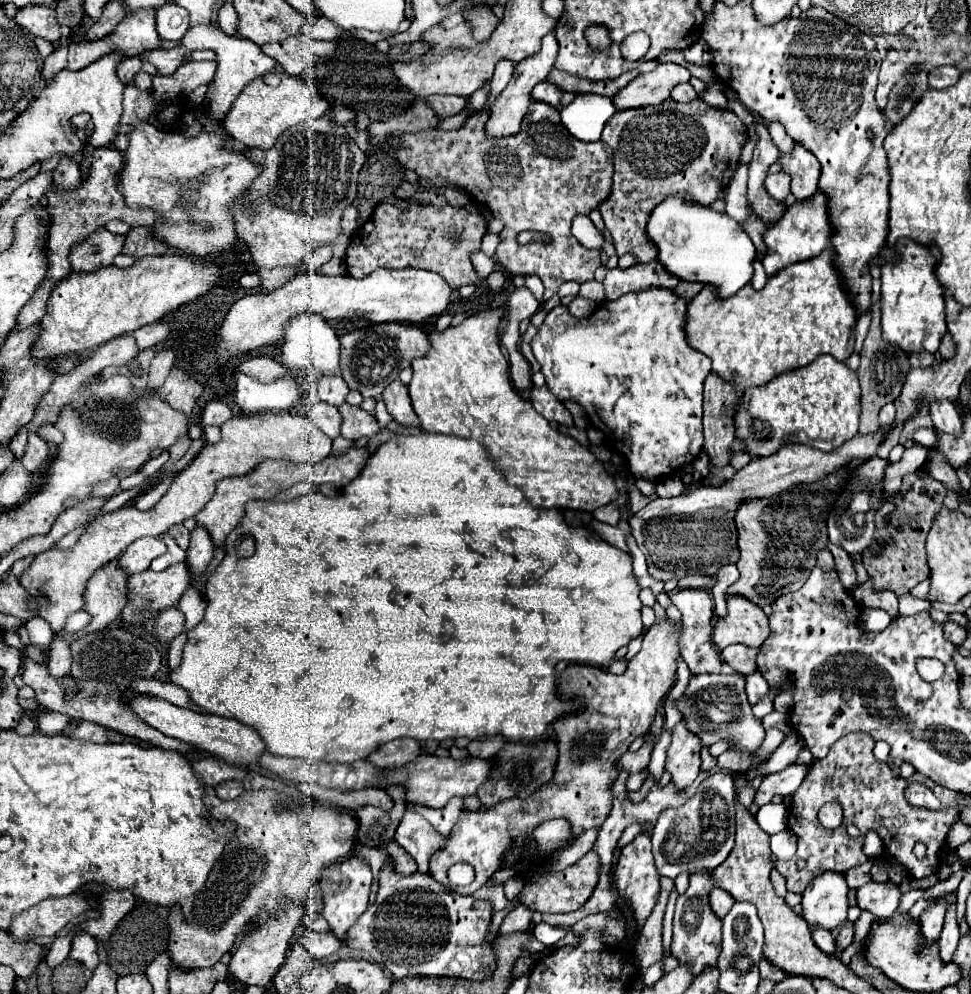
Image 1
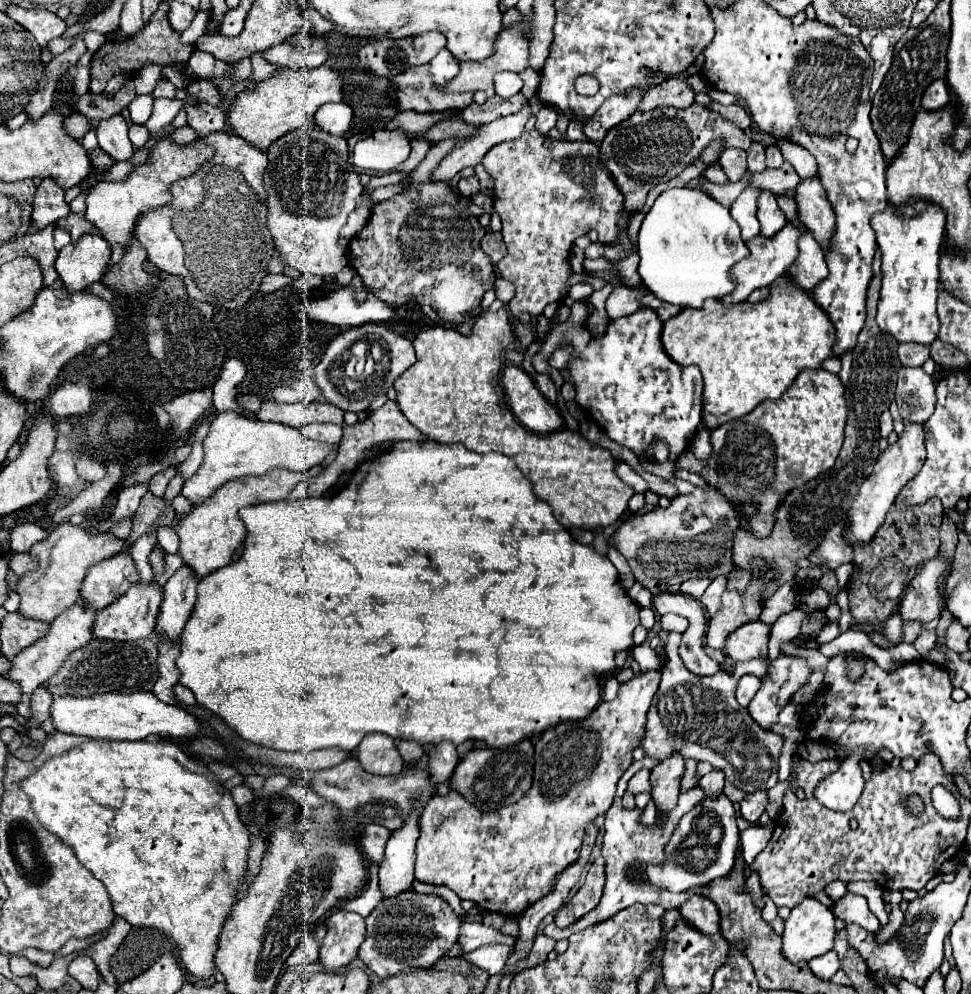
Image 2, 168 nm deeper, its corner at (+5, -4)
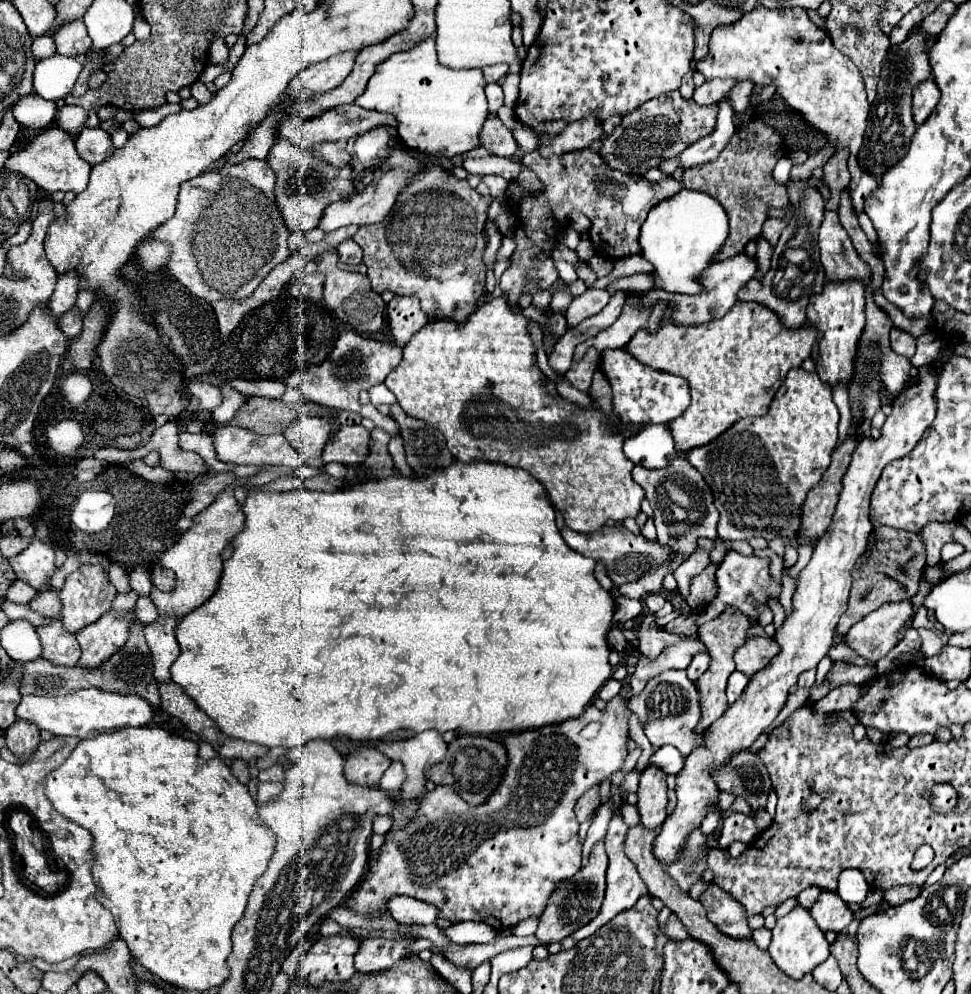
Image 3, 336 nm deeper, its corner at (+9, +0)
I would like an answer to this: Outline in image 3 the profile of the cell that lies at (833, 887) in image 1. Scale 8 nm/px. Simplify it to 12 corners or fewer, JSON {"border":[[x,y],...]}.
{"border":[[810,910],[778,918],[768,952],[802,978],[830,956]]}

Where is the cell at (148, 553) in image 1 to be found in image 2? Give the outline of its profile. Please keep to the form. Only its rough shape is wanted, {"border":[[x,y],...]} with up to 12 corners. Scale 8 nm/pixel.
{"border":[[130,554],[94,564],[80,598],[96,612],[138,578]]}

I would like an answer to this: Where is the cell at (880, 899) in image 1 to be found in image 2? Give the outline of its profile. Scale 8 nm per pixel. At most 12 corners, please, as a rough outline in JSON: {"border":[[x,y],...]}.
{"border":[[846,892],[834,902],[834,918],[878,932],[880,922],[864,896]]}

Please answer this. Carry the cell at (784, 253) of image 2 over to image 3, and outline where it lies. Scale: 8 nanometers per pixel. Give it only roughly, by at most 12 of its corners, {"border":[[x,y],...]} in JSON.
{"border":[[746,252],[710,266],[706,292],[676,296],[652,288],[644,304],[666,300],[680,308],[678,324],[722,318],[758,272]]}

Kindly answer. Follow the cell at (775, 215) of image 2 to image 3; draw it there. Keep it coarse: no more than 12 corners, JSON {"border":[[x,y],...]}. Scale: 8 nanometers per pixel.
{"border":[[758,236],[758,260],[762,260],[762,278],[770,268],[772,244],[764,236]]}

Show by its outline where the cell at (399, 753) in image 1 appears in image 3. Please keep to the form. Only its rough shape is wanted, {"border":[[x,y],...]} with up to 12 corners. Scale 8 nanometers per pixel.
{"border":[[378,750],[346,756],[344,776],[352,784],[376,786],[390,766]]}

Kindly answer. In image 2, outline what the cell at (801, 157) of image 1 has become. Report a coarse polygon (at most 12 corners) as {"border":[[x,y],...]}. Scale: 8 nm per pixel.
{"border":[[818,178],[802,180],[798,212],[818,244],[830,244],[834,208]]}

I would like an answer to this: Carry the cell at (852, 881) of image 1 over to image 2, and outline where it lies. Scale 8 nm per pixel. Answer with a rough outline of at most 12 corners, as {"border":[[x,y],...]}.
{"border":[[830,882],[824,888],[830,900],[838,900],[846,892],[844,882]]}

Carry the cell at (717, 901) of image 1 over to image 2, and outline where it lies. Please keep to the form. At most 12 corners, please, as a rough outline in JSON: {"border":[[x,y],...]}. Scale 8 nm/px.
{"border":[[692,896],[680,916],[698,932],[718,932],[718,908],[706,896]]}

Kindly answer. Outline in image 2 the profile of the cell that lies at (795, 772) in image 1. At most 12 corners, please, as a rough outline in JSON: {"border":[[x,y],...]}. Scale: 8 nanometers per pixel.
{"border":[[766,792],[746,794],[740,818],[756,826],[766,806]]}

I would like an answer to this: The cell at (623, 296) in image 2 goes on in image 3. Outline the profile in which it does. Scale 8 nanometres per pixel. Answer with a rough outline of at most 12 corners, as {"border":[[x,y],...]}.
{"border":[[586,290],[565,312],[568,328],[610,302],[604,290]]}

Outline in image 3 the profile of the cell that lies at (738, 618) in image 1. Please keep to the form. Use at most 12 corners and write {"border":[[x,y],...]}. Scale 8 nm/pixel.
{"border":[[764,636],[746,638],[734,652],[736,670],[752,676],[776,654]]}

